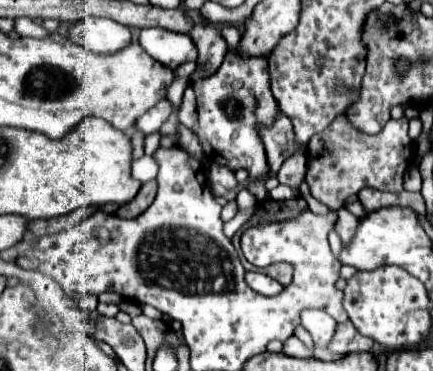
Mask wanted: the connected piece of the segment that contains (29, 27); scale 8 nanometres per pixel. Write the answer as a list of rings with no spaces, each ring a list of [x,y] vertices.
[[[18,18],[16,32],[18,32],[18,36],[30,36],[30,38],[44,38],[50,34],[48,30],[38,28],[38,24],[34,24],[34,20],[30,20],[30,18]]]

